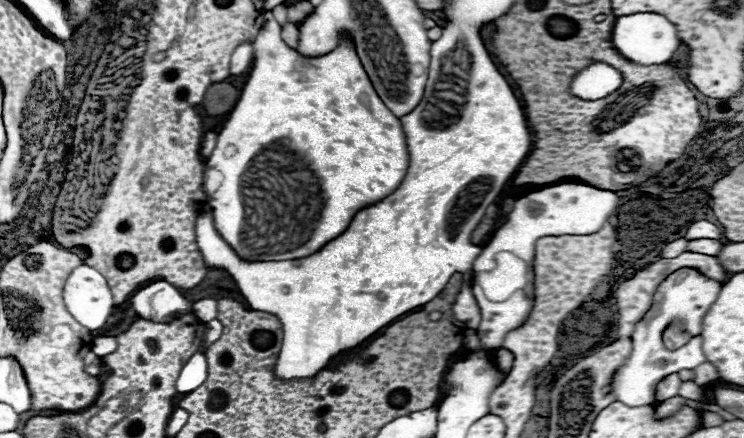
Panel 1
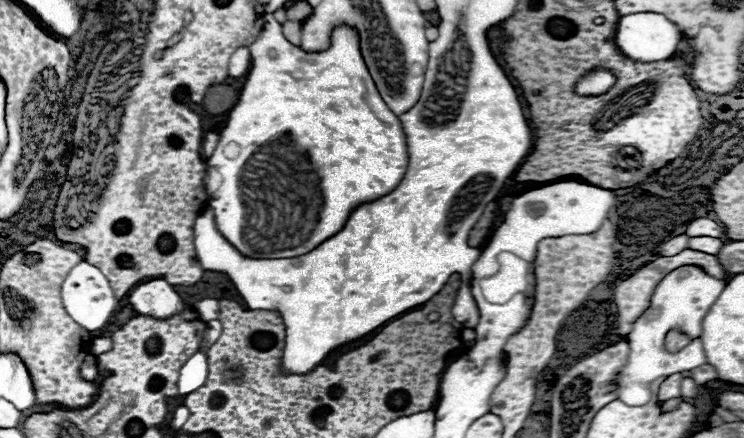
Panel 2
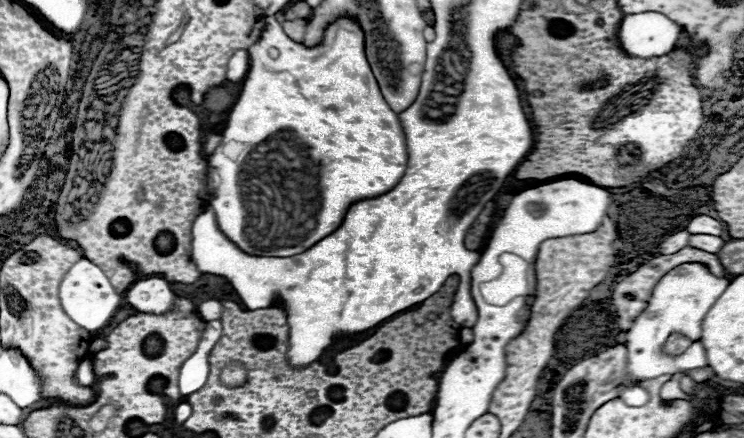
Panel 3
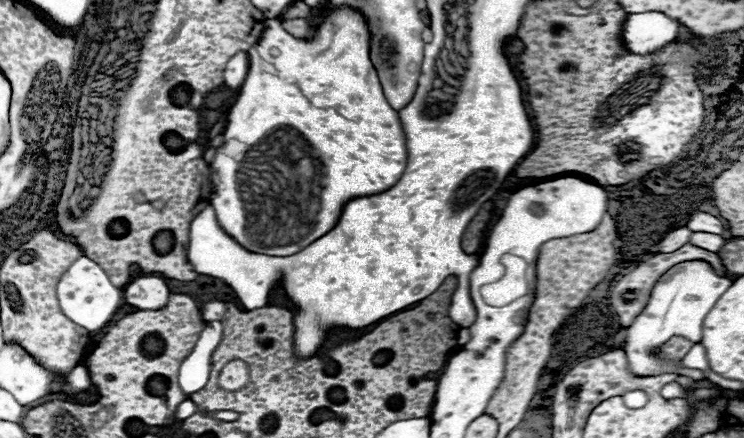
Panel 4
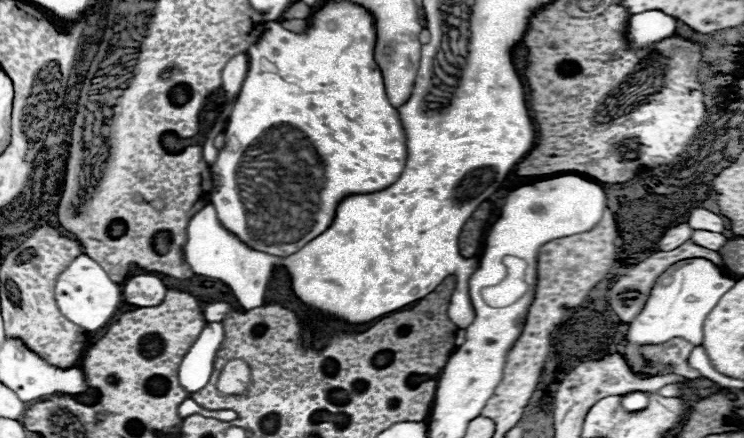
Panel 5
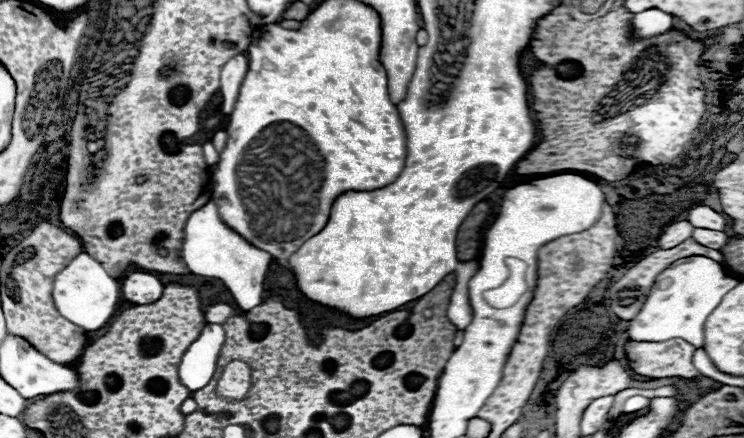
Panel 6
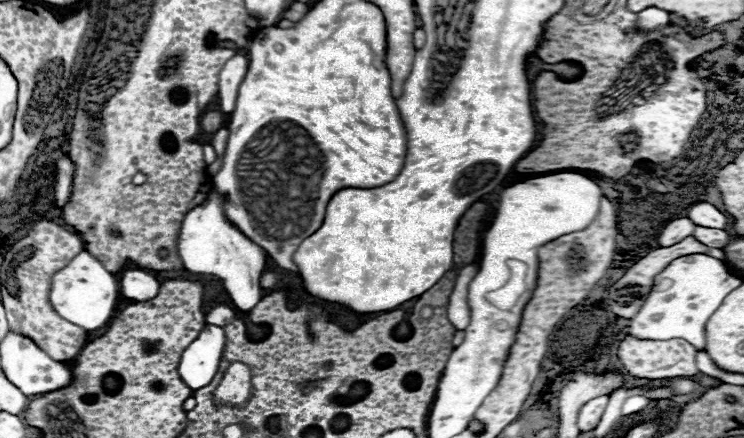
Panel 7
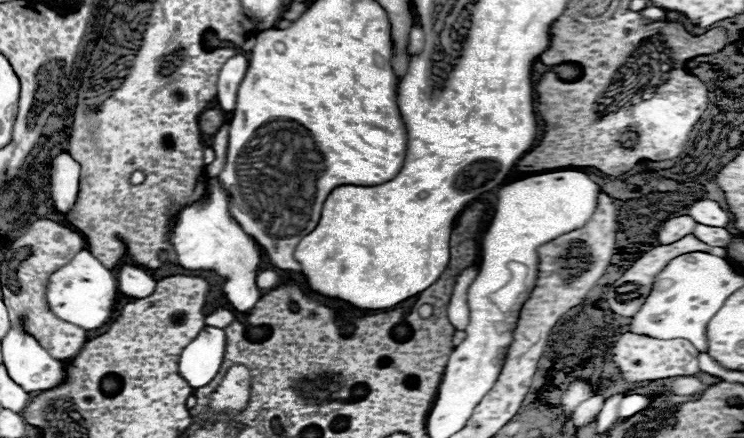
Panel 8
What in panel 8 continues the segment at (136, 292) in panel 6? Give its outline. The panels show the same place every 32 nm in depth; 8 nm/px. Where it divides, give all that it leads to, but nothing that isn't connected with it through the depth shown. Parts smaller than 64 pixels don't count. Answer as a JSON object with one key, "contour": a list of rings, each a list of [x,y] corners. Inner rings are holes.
{"contour":[[[122,264],[116,274],[118,274],[120,292],[128,298],[146,298],[156,290],[156,280],[138,266]]]}

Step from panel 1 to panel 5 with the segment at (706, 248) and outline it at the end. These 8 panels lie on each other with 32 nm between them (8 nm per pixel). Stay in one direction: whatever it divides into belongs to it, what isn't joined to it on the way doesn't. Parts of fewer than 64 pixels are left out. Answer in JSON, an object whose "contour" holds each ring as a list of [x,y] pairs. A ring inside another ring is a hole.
{"contour":[[[694,230],[692,238],[690,238],[694,244],[702,246],[702,248],[708,248],[708,250],[720,250],[728,240],[722,236],[722,234],[716,234],[716,232],[698,232]]]}

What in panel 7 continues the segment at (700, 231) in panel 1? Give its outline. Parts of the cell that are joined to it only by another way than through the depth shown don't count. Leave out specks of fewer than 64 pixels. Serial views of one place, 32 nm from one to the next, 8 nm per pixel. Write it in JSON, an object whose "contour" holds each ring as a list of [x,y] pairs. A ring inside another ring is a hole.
{"contour":[[[698,202],[698,204],[690,206],[688,218],[690,218],[696,226],[704,226],[704,228],[724,230],[726,224],[728,224],[726,214],[720,212],[720,210],[716,210],[712,204],[706,204],[706,202]]]}

